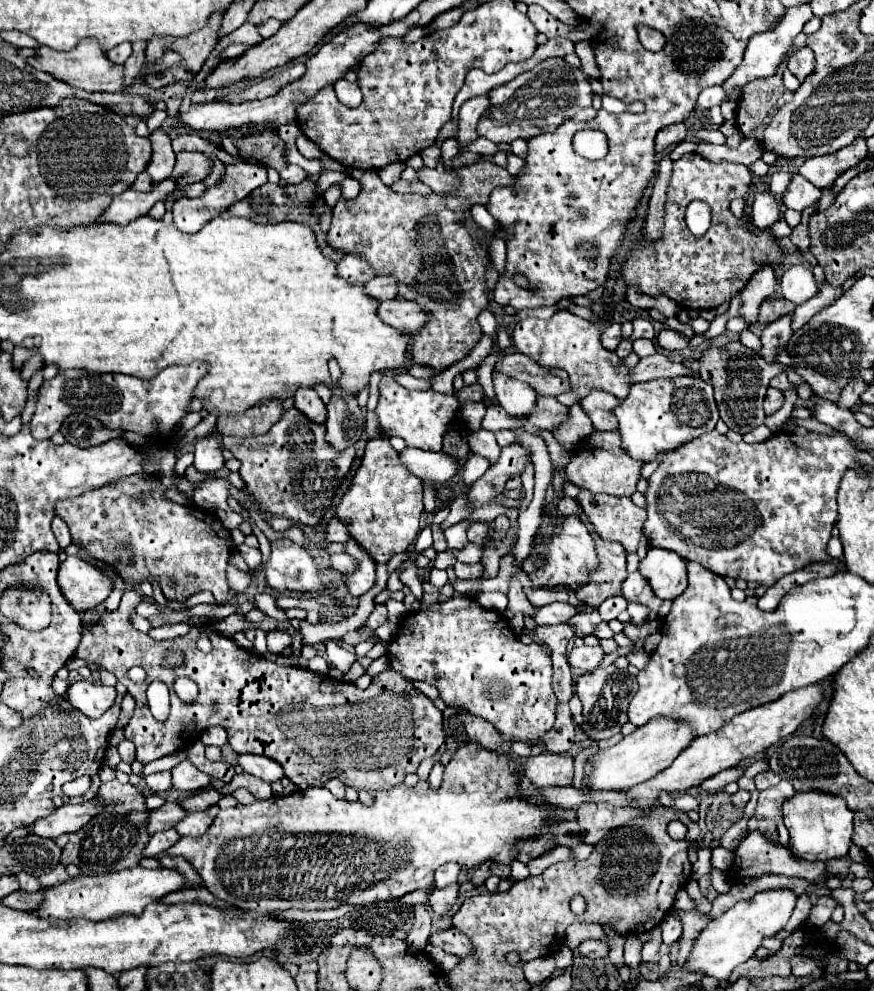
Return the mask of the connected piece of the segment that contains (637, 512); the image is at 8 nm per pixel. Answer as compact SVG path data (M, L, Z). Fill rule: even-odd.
M585 489L581 491L577 501L587 513L599 537L621 543L627 553L637 551L641 541L641 527L645 523L643 507L637 507L629 497L593 495Z

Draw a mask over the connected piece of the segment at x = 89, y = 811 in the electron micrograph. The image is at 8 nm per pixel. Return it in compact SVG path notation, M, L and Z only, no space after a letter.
M97 799L79 803L79 805L63 805L55 809L55 813L51 813L49 817L31 825L31 831L35 835L49 837L49 839L57 839L63 833L77 833L83 825L87 825L103 809L105 809L103 803L99 803Z

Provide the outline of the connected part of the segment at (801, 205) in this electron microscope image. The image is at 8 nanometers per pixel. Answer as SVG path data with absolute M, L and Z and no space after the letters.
M793 175L793 181L789 185L789 191L781 195L781 201L795 211L803 211L807 207L811 207L815 201L819 201L821 197L821 189L817 189L815 185L811 185L805 177L801 175Z

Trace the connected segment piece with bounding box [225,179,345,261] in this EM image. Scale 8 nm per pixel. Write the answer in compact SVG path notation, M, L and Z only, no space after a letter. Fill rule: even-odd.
M305 179L299 185L275 185L275 183L265 183L259 189L255 189L247 199L235 203L233 207L229 207L225 211L225 215L239 215L245 219L251 219L255 223L279 223L279 221L295 221L295 223L305 223L313 229L313 233L317 235L319 247L323 249L323 253L333 259L333 261L341 261L345 253L339 253L335 249L331 249L331 245L327 245L327 233L331 227L331 209L325 205L323 195L317 191L317 185L313 179Z

